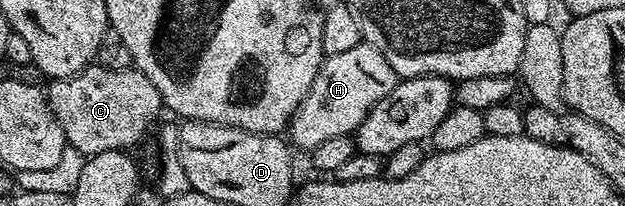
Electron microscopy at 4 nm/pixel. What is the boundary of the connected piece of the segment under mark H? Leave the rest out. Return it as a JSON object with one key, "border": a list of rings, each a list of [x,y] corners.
{"border":[[[361,42],[353,46],[353,50],[345,50],[345,54],[333,54],[326,57],[319,68],[317,78],[313,78],[313,86],[309,86],[309,94],[299,103],[299,108],[291,115],[289,140],[296,149],[312,150],[338,135],[350,136],[358,130],[365,114],[397,82],[393,66],[385,62],[385,54],[372,44]]]}

